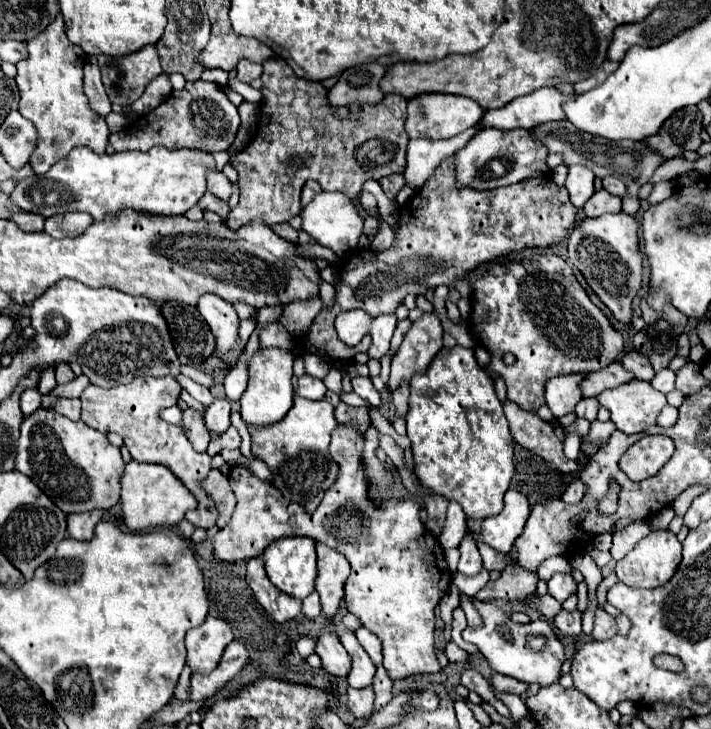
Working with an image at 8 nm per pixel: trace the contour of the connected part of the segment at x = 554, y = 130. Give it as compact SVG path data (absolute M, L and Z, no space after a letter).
M567 120L561 122L545 122L541 126L535 128L535 138L543 140L545 146L549 148L549 152L557 152L563 156L565 164L581 164L587 166L593 172L611 172L617 178L625 176L625 186L627 186L627 194L623 200L623 212L635 216L635 212L639 210L639 188L643 184L649 182L649 178L653 176L653 172L665 162L665 158L651 150L645 142L633 142L633 140L607 140L607 138L597 138L591 134L585 134L577 128L573 128Z

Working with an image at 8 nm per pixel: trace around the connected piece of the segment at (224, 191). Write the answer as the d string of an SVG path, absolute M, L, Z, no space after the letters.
M209 170L209 174L207 174L207 188L209 188L209 192L215 198L219 198L223 202L227 202L231 198L231 194L233 194L233 188L231 188L229 180L219 170Z

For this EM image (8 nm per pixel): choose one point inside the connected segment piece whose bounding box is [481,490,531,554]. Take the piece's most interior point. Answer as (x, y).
(500, 531)

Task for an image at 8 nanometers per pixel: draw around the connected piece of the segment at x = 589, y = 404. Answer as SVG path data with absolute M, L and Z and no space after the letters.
M583 398L583 400L577 404L575 414L577 414L579 418L585 418L585 420L593 422L593 420L597 418L597 410L599 410L597 398Z

